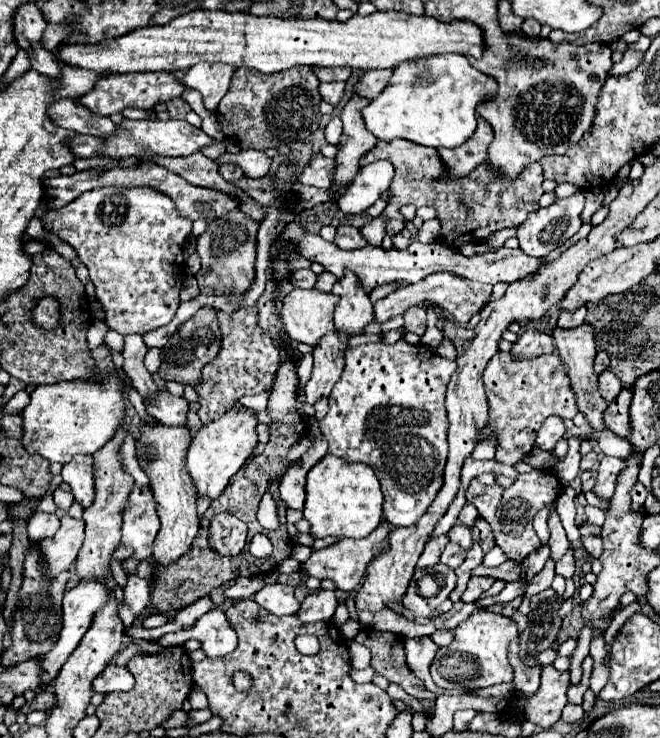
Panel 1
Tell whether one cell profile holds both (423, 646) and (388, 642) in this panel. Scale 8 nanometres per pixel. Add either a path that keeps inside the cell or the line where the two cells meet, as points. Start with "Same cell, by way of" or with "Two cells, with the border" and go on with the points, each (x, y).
Two cells, with the border (404, 639), (407, 666), (412, 669), (413, 674), (417, 675), (417, 678), (421, 679), (421, 682), (424, 682), (425, 688), (437, 694)

